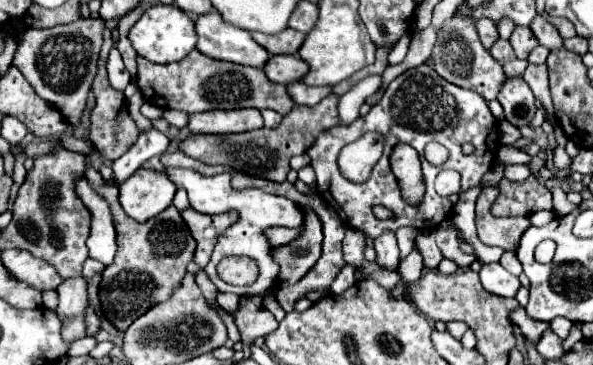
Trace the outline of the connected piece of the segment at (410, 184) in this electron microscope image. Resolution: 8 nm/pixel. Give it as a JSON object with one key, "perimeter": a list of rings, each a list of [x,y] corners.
{"perimeter":[[[397,144],[391,152],[391,168],[397,176],[403,198],[409,202],[417,202],[423,196],[423,174],[417,152],[407,144]]]}

